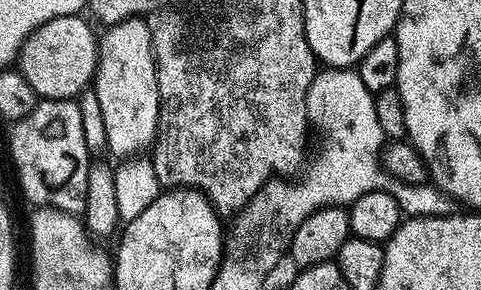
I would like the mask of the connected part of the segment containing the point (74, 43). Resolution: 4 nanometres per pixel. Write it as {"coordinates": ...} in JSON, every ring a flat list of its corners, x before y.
{"coordinates":[[83,16,55,17,39,25,32,34,24,41,18,54,18,72,34,87,37,98,50,101,71,101,79,98,80,93,93,84,96,75,96,51,98,37,92,29,83,21]]}

